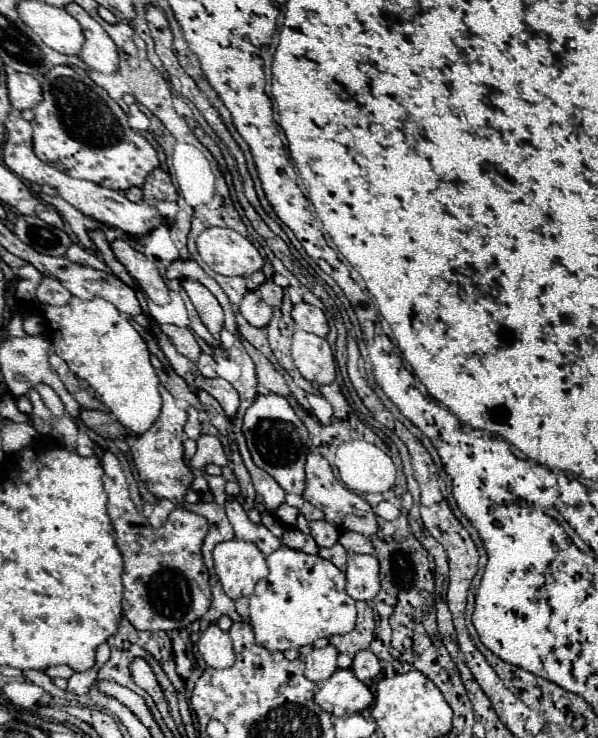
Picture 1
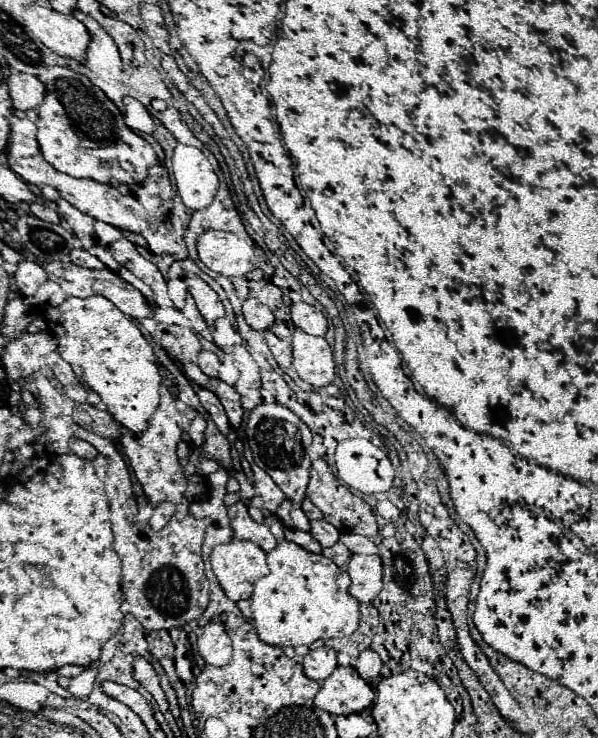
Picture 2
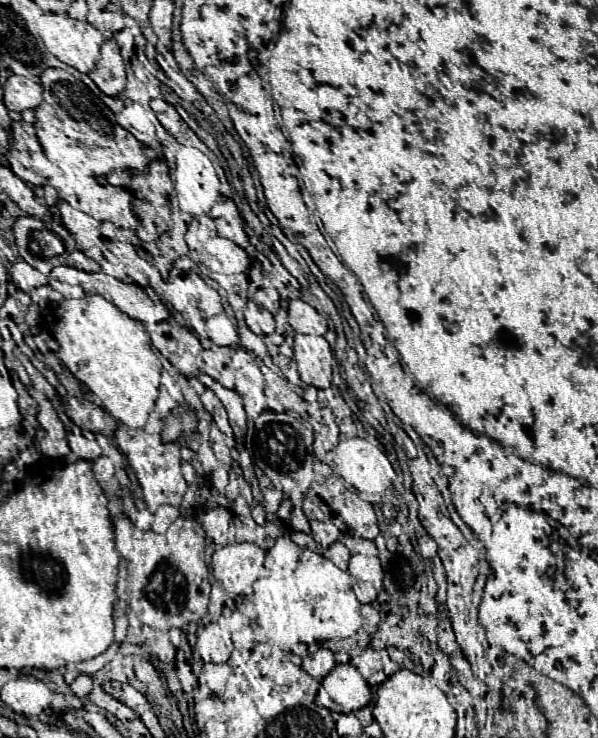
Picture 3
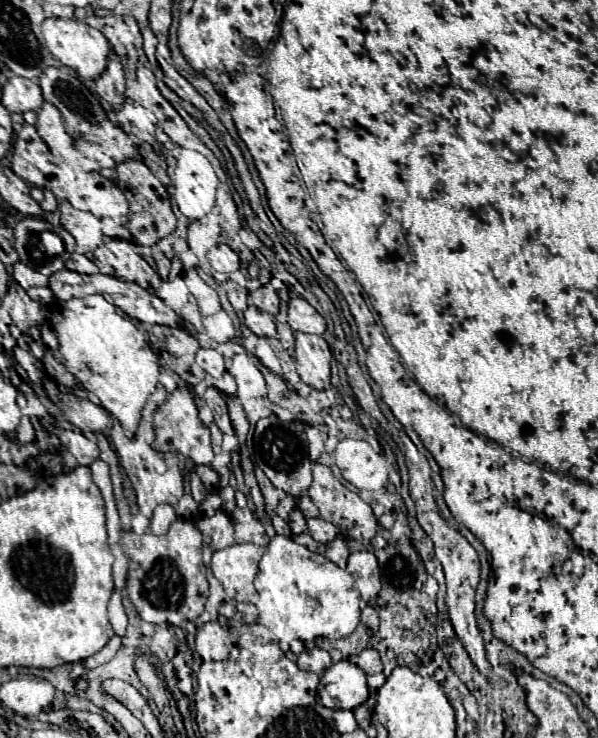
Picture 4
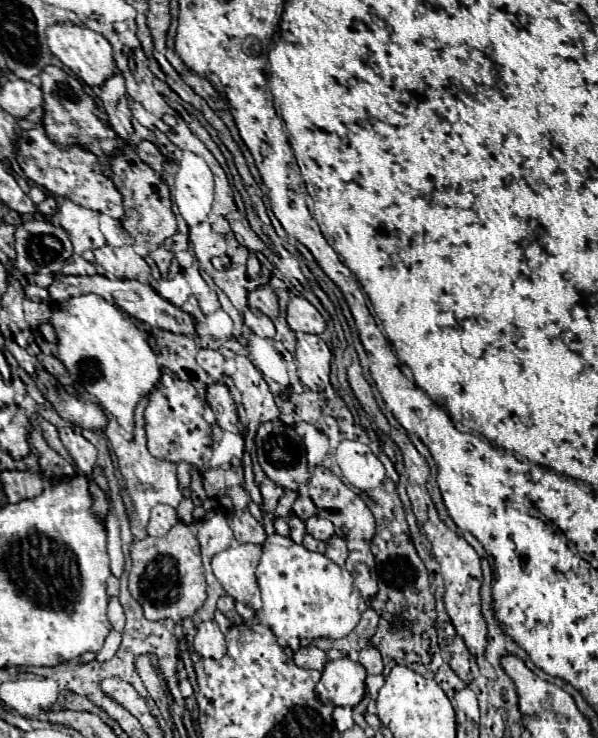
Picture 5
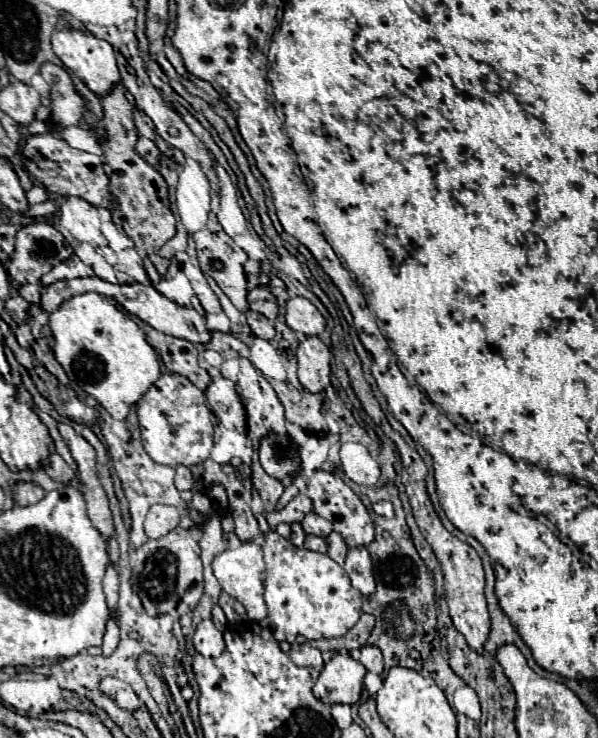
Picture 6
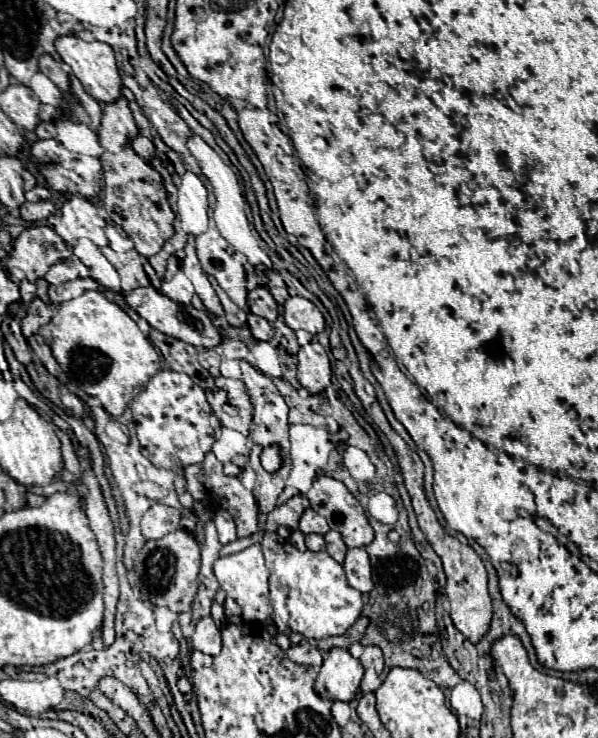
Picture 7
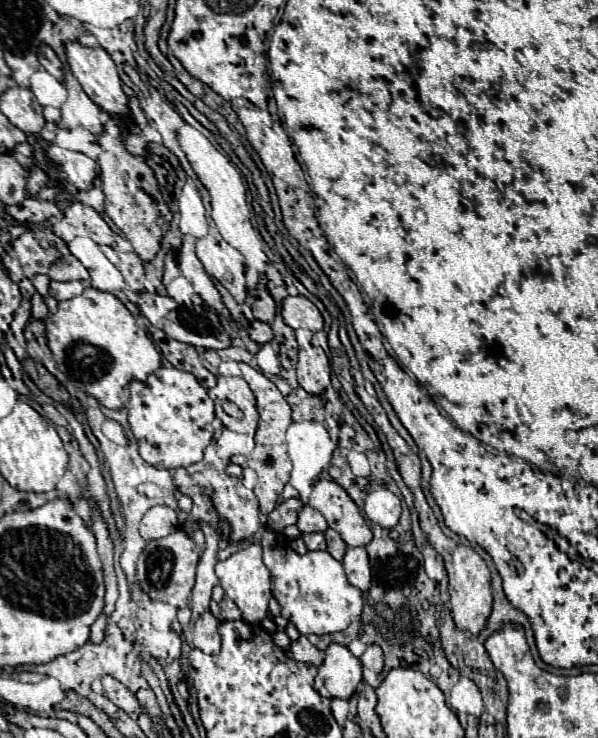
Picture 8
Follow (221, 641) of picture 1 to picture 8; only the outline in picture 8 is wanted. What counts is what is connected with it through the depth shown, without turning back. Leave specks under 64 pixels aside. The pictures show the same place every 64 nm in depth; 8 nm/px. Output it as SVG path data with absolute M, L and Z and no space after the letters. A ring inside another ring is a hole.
M204 612L198 616L194 624L194 636L192 646L206 652L206 654L218 654L220 652L220 634L218 634L220 620L212 616L212 612Z

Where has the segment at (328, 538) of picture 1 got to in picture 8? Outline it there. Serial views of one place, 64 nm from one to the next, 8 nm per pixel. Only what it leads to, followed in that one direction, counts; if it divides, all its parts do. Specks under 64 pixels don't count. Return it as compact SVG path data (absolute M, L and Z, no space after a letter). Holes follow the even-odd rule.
M302 506L302 508L300 508L296 526L298 526L300 532L304 532L304 534L306 534L306 532L326 532L326 528L328 528L324 516L322 516L318 510L310 508L310 506Z

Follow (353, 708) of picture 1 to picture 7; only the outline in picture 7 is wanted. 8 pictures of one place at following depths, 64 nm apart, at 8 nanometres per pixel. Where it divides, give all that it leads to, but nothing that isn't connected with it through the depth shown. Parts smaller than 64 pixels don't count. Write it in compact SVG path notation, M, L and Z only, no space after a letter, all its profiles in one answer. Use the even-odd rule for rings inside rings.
M332 648L316 678L314 690L324 700L352 702L360 688L364 668L348 650Z

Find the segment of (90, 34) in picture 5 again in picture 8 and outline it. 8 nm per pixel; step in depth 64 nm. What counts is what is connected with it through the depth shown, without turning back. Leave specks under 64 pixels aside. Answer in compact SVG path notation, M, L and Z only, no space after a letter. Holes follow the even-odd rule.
M78 42L66 44L66 54L68 54L68 64L70 64L72 74L80 82L82 90L90 96L90 100L96 106L100 106L104 112L108 112L124 130L134 130L136 122L128 108L128 96L122 92L122 80L116 72L116 66L114 66L110 54L104 48L88 48Z

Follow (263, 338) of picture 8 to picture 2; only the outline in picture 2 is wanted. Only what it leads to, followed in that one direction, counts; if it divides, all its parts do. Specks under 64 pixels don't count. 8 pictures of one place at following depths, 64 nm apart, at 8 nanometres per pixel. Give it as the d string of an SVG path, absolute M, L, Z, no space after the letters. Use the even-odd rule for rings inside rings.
M246 298L242 306L242 315L252 330L260 330L260 332L270 328L275 321L272 312L266 306L258 304L254 298Z

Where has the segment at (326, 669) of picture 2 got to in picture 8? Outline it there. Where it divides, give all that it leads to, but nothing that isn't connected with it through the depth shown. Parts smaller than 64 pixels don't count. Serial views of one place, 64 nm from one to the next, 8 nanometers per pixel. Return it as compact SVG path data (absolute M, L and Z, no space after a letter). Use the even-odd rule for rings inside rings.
M300 636L298 640L294 640L290 644L288 656L298 662L312 662L314 666L320 664L320 650L314 644L310 644L310 640L306 636Z

